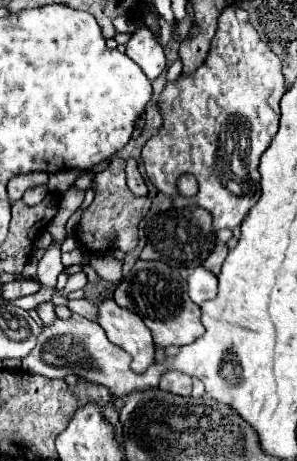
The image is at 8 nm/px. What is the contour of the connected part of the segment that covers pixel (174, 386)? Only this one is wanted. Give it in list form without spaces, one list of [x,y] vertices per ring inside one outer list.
[[[170,371],[162,377],[160,389],[170,391],[174,395],[184,395],[188,397],[192,393],[192,379],[188,375],[178,375],[178,371]]]

